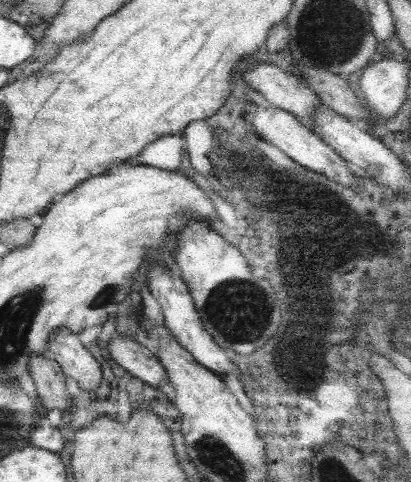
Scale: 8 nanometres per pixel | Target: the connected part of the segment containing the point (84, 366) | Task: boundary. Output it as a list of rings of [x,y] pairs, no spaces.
[[[61,327],[47,336],[46,355],[60,366],[67,378],[75,380],[81,391],[95,391],[102,378],[102,368],[84,348],[76,335]]]

